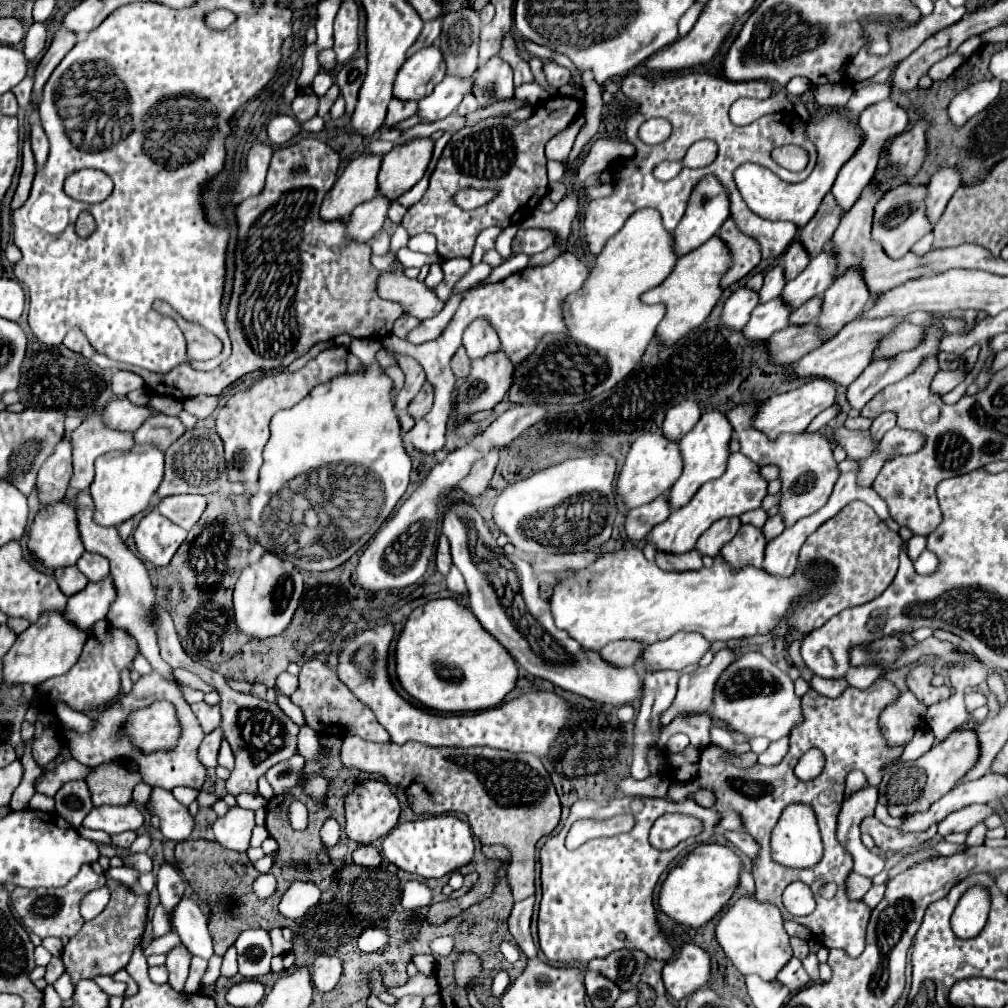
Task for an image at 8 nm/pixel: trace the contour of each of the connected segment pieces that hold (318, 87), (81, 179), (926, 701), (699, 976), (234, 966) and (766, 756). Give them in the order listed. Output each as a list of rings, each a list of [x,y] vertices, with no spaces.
[[[322,70],[315,76],[311,88],[316,95],[322,96],[329,90],[333,83],[333,76],[329,72]]]
[[[78,170],[64,182],[64,192],[80,202],[96,204],[104,202],[112,194],[112,180],[102,170]]]
[[[928,662],[912,666],[910,672],[906,674],[908,690],[912,690],[914,696],[924,706],[932,706],[936,702],[942,702],[942,700],[946,700],[952,694],[946,684],[944,686],[934,686],[932,678],[934,678],[934,668]]]
[[[686,944],[680,948],[674,962],[662,970],[666,992],[674,1000],[684,1000],[700,988],[708,988],[712,976],[712,956],[700,946]]]
[[[230,946],[224,954],[224,962],[222,962],[222,976],[232,978],[238,974],[238,956],[236,956],[236,948]]]
[[[782,738],[782,740],[778,740],[778,742],[772,742],[772,744],[766,748],[766,752],[762,752],[762,754],[758,756],[758,762],[760,762],[760,764],[766,764],[766,766],[778,764],[778,762],[786,756],[786,752],[788,752],[788,738]]]

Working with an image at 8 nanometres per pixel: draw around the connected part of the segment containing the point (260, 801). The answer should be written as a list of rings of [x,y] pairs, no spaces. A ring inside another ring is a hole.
[[[242,793],[236,797],[238,806],[256,811],[260,808],[265,808],[268,801],[262,796],[254,796],[248,793]]]

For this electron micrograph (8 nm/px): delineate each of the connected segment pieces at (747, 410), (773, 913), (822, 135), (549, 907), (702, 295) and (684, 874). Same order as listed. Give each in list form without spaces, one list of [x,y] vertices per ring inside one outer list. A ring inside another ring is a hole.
[[[742,402],[736,404],[728,410],[728,420],[734,426],[734,432],[740,440],[740,452],[754,460],[756,464],[776,464],[780,468],[780,478],[782,478],[782,502],[780,502],[780,512],[784,516],[786,526],[792,526],[800,518],[806,518],[820,510],[840,478],[838,462],[832,456],[834,442],[820,434],[820,432],[798,432],[798,434],[780,434],[776,440],[770,440],[766,434],[756,430],[752,426],[752,418],[758,414],[760,402]]]
[[[740,898],[716,926],[716,938],[732,964],[744,974],[758,974],[764,980],[776,980],[778,972],[790,962],[790,936],[782,926],[782,916],[776,906],[758,902],[756,898]]]
[[[828,114],[822,118],[810,119],[807,122],[806,135],[814,142],[818,152],[816,166],[806,180],[798,184],[788,184],[768,168],[762,168],[758,164],[746,164],[736,170],[734,180],[738,184],[738,190],[744,202],[750,206],[750,210],[754,210],[758,216],[770,220],[790,220],[796,222],[796,226],[804,226],[816,214],[826,192],[830,192],[832,182],[836,180],[836,174],[840,170],[840,164],[844,164],[852,156],[856,144],[860,144],[860,134],[856,134],[856,122],[852,118],[844,122],[840,114]]]
[[[629,798],[628,805],[632,806],[632,814],[636,816],[636,826],[628,834],[618,834],[612,838],[594,838],[582,844],[578,850],[568,850],[564,846],[566,826],[556,834],[550,836],[544,846],[540,848],[540,864],[542,864],[542,902],[540,902],[540,916],[538,916],[538,940],[544,956],[550,962],[582,962],[588,964],[594,958],[606,958],[612,950],[620,948],[638,948],[644,950],[654,960],[668,960],[676,952],[676,944],[672,938],[662,930],[656,918],[654,908],[654,888],[668,868],[668,864],[689,847],[689,844],[708,842],[714,836],[721,815],[714,808],[704,808],[694,800],[670,802],[666,798]],[[680,813],[694,816],[704,824],[704,830],[696,837],[681,842],[679,846],[666,852],[654,850],[648,842],[648,832],[656,818],[662,814]],[[624,932],[626,940],[618,940],[616,934]]]
[[[716,234],[708,242],[704,242],[700,248],[696,248],[696,250],[684,254],[682,258],[678,258],[678,262],[676,262],[672,274],[668,276],[668,280],[664,280],[660,286],[642,294],[642,302],[646,302],[646,304],[656,304],[656,302],[666,304],[666,316],[656,330],[658,332],[656,336],[664,344],[678,342],[680,338],[684,338],[684,334],[698,328],[708,318],[708,314],[716,306],[718,298],[722,296],[720,280],[728,272],[732,262],[734,260],[732,260],[732,254],[730,254],[726,242]]]
[[[700,844],[686,856],[686,860],[680,866],[670,870],[668,878],[664,880],[660,890],[662,912],[666,912],[676,922],[692,928],[708,924],[732,898],[740,882],[740,870],[742,860],[736,856],[732,848],[720,844]]]

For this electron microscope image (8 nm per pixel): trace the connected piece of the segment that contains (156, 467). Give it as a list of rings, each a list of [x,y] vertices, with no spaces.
[[[134,444],[126,452],[108,452],[96,460],[96,478],[90,494],[96,506],[96,522],[100,526],[118,526],[134,514],[142,512],[164,476],[164,452],[154,444]]]

